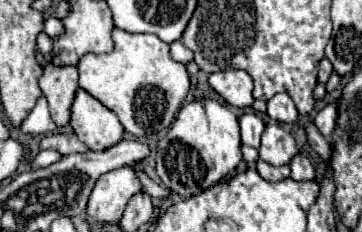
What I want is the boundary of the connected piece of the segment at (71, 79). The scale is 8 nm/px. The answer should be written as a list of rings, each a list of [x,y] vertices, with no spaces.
[[[46,33],[38,35],[38,51],[46,59],[44,75],[40,77],[40,89],[50,105],[50,115],[58,127],[66,127],[70,123],[70,107],[78,91],[78,69],[72,67],[56,67],[52,63],[52,39]]]

